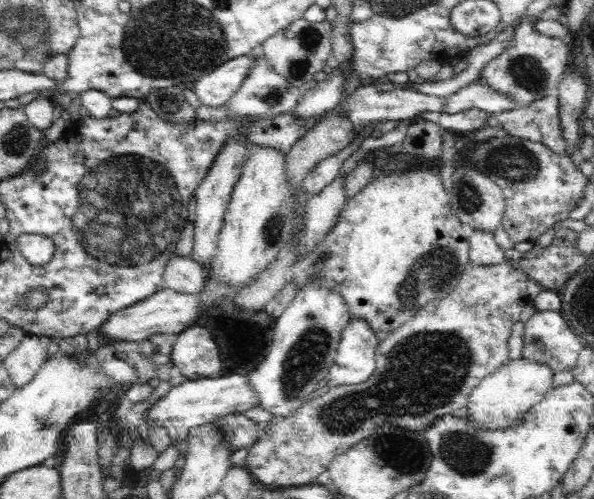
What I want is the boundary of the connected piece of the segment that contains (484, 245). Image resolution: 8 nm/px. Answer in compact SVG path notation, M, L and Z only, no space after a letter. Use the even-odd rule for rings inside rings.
M469 230L469 262L480 266L499 264L505 261L505 249L494 240L493 232Z

